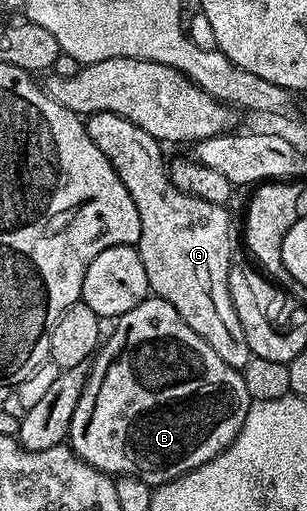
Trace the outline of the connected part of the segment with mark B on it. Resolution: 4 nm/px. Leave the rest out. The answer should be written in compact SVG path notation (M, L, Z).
M147 297L144 301L140 301L140 305L136 305L136 309L128 309L128 313L119 315L113 327L114 332L111 335L109 332L105 336L104 342L93 356L94 368L92 366L89 368L86 388L82 390L82 396L76 405L76 413L72 413L72 425L68 436L69 447L97 471L102 471L111 477L117 477L123 473L137 473L140 481L151 485L161 485L172 481L176 475L183 475L185 471L196 469L212 461L212 457L216 457L224 449L228 449L228 445L232 445L232 441L240 433L244 425L244 417L248 417L248 409L252 402L248 393L248 385L244 385L241 370L224 365L224 361L220 361L220 356L212 350L212 345L208 345L204 337L192 333L184 317L180 317L180 313L176 313L176 309L163 299Z

